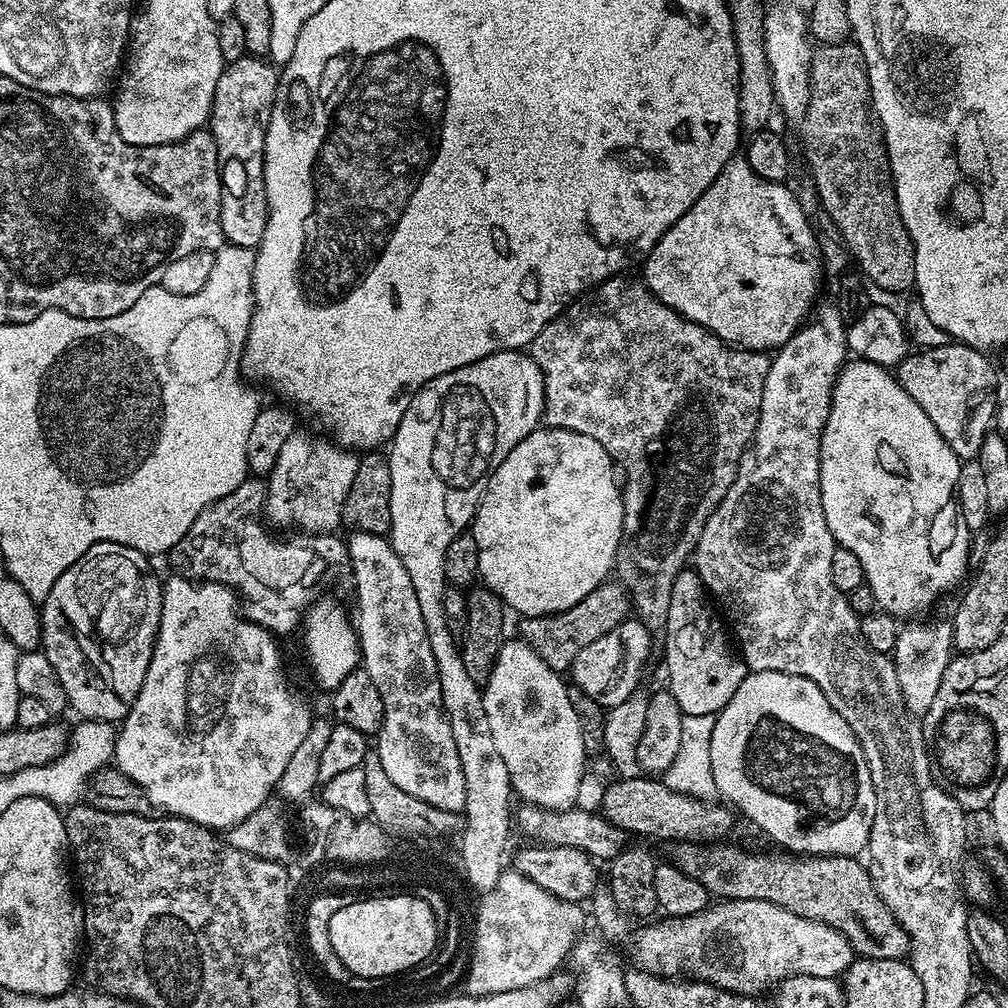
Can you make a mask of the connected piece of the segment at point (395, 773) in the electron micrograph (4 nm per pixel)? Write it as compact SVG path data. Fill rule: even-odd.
M353 531L352 537L347 537L348 564L352 568L352 580L356 583L356 608L360 613L355 613L354 627L360 638L360 654L362 657L362 670L370 674L374 686L378 686L378 694L382 694L384 707L384 722L374 740L374 752L382 762L382 770L390 777L390 782L395 782L406 794L418 797L422 802L434 806L438 810L450 810L463 813L466 806L466 778L462 778L462 762L458 762L458 746L454 746L454 733L450 730L448 716L442 706L442 686L438 682L438 666L434 662L434 650L430 650L430 638L426 634L426 622L422 622L422 610L418 610L418 597L414 594L414 582L410 582L410 574L406 574L406 566L402 566L402 558L392 549L392 542L388 536L366 534Z

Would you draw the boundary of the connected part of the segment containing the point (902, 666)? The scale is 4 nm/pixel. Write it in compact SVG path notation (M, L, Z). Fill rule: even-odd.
M944 618L944 620L928 620L925 624L912 623L916 622L908 622L901 627L896 649L890 653L890 659L892 665L896 667L898 686L902 690L904 705L913 716L923 718L930 710L930 705L934 703L934 697L938 695L938 686L942 682L942 674L946 674L946 666L950 663L954 655L952 621L951 619Z

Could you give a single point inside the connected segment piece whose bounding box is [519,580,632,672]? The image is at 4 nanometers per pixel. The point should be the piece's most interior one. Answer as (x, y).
(557, 638)

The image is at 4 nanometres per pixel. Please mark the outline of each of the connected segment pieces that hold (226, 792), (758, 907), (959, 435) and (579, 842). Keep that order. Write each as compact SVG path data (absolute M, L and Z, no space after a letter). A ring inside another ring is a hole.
M175 574L169 580L163 581L164 597L162 598L162 618L160 629L156 635L154 654L150 660L150 666L146 670L146 678L142 682L142 690L134 702L134 706L128 711L116 734L116 754L114 767L132 781L140 789L143 799L153 804L153 809L170 816L180 816L183 820L189 820L194 824L200 824L203 828L213 830L227 830L241 824L250 814L269 803L271 792L277 791L282 774L289 764L294 750L298 750L310 734L314 723L312 712L302 697L296 696L288 676L284 673L284 660L280 657L280 648L277 637L267 628L248 619L242 611L241 601L231 588L215 582L197 582L183 574Z
M720 900L709 903L698 914L669 919L668 924L652 924L632 940L632 960L642 972L655 972L658 976L679 977L687 974L697 981L713 984L727 992L755 997L763 988L779 985L788 976L817 976L840 978L854 959L850 942L838 930L810 918L798 918L782 906L765 900Z
M944 342L940 346L934 346L918 353L909 353L908 357L896 367L896 377L903 389L909 394L914 402L921 406L930 422L938 429L950 446L955 456L962 462L975 461L981 452L981 444L991 431L995 421L995 413L998 403L998 378L991 360L985 353L974 347L958 344L955 342Z
M521 803L514 812L514 824L524 836L529 836L529 841L536 842L541 836L543 843L549 848L554 846L574 846L582 850L597 862L612 861L616 855L626 847L626 833L621 828L615 828L610 821L605 820L599 811L587 812L581 806L550 810L539 808L533 804Z

